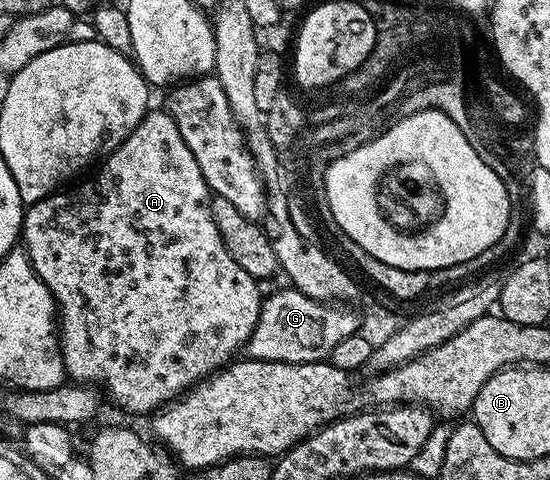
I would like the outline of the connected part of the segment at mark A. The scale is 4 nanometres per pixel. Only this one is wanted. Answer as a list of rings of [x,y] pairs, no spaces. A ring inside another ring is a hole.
[[[153,108],[146,112],[139,125],[125,137],[123,144],[106,154],[96,170],[97,175],[94,178],[89,178],[86,182],[78,181],[69,188],[74,190],[66,189],[64,192],[48,194],[46,198],[32,203],[26,209],[21,225],[23,249],[29,255],[39,280],[47,284],[53,297],[59,315],[59,341],[66,375],[74,383],[88,384],[102,391],[105,389],[113,397],[114,404],[129,414],[149,416],[192,390],[198,382],[204,382],[206,378],[228,366],[240,355],[237,354],[240,350],[242,353],[259,320],[263,293],[257,287],[260,286],[258,279],[247,276],[246,270],[239,268],[239,264],[235,264],[232,259],[231,252],[227,252],[227,244],[223,244],[223,236],[219,236],[219,228],[213,219],[211,191],[207,180],[199,163],[195,161],[195,156],[191,156],[191,148],[187,148],[183,136],[179,136],[179,126],[175,124],[175,120],[171,120],[168,110]]]

